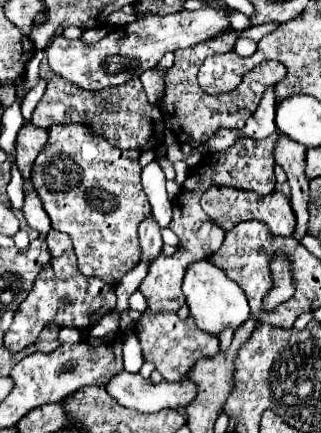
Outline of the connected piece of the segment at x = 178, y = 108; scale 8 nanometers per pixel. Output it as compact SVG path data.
M227 35L223 39L211 39L205 43L199 43L193 49L181 49L175 53L175 67L171 67L167 79L165 79L165 103L167 103L167 125L173 127L175 135L197 147L197 145L205 145L219 129L243 129L243 125L247 123L247 119L255 113L255 109L259 107L259 101L265 93L267 87L275 86L283 80L287 75L285 65L279 61L263 61L257 67L253 67L251 71L247 71L243 75L243 81L233 91L223 93L223 95L207 95L199 85L197 85L197 69L201 67L201 63L205 61L207 55L215 55L215 53L225 53L231 51L235 43L233 35Z

